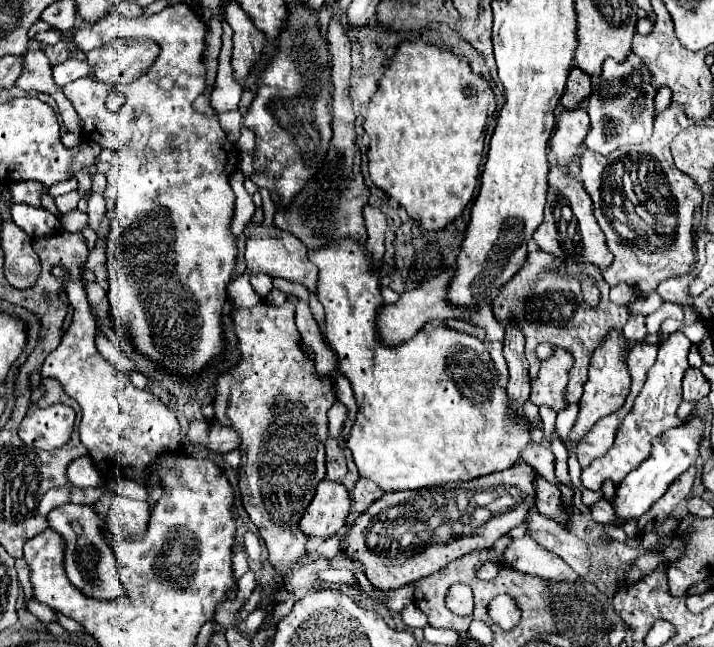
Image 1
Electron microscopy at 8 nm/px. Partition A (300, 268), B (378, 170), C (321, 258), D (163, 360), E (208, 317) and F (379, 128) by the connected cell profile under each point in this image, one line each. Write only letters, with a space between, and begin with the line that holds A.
A
B F
C
D E

